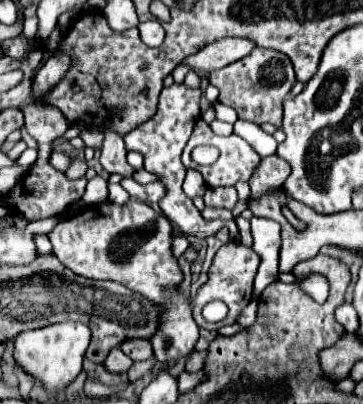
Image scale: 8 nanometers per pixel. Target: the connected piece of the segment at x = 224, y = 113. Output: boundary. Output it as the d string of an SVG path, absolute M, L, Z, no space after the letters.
M220 102L214 104L214 112L216 112L216 120L224 120L224 122L230 122L230 124L234 124L238 120L236 112L232 108L220 104Z

